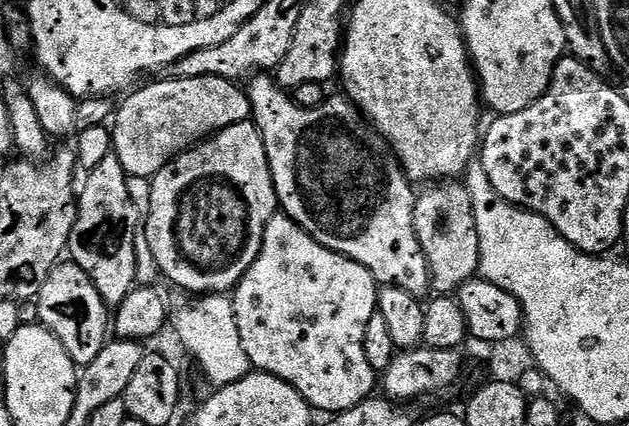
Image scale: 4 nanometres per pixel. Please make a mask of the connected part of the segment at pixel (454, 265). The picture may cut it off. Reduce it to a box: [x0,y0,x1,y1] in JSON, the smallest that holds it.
[414,180,480,296]

